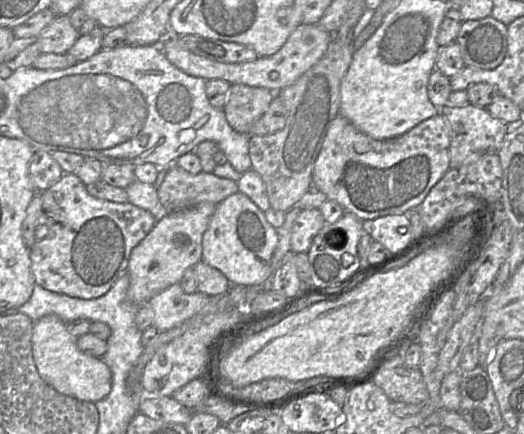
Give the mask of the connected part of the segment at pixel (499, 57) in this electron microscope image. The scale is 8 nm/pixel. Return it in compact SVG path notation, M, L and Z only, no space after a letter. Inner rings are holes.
M491 16L464 21L456 38L466 67L491 70L505 58L507 26Z

